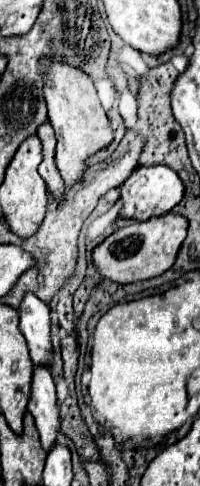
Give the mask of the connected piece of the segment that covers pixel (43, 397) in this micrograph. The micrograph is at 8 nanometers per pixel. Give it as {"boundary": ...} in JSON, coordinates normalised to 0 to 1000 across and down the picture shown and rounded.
{"boundary":[[[170,759],[140,850],[170,858],[210,924],[250,928],[300,891],[300,833],[250,759]]]}

